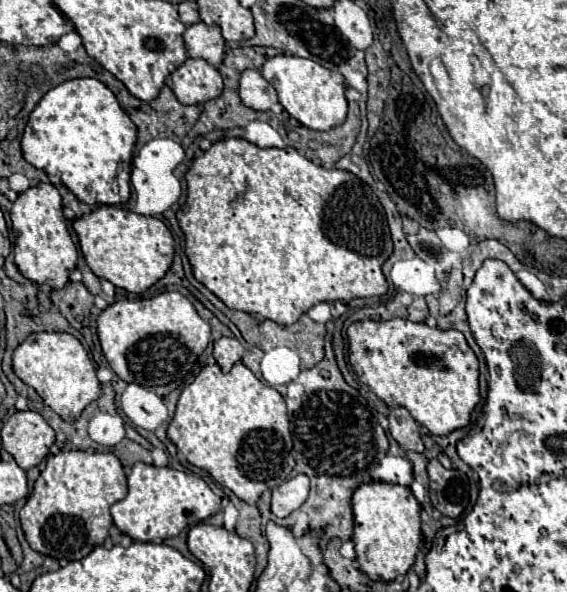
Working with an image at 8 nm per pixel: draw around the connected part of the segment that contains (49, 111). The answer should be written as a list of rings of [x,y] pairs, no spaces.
[[[96,78],[66,80],[48,90],[34,108],[22,136],[24,158],[50,176],[60,172],[64,186],[86,204],[122,202],[110,184],[116,180],[120,164],[132,164],[134,144],[136,124],[120,108],[112,90]]]

